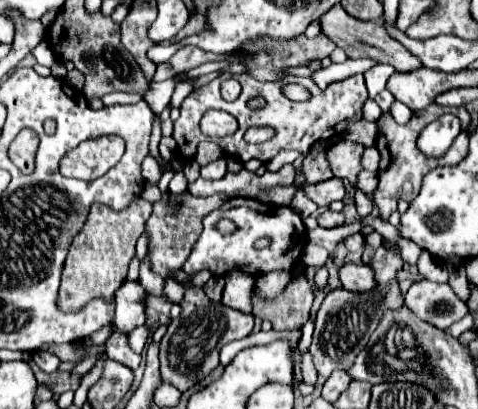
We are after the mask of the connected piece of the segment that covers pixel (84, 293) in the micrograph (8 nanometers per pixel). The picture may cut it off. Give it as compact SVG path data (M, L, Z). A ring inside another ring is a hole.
M137 199L129 209L123 211L105 209L105 205L93 205L85 227L73 239L63 267L57 301L61 309L81 309L85 301L91 301L93 297L111 297L121 287L121 283L127 279L127 267L133 257L135 243L143 233L149 215L151 203L145 199Z

